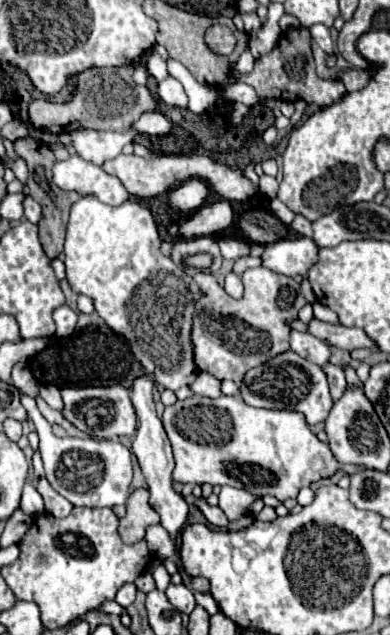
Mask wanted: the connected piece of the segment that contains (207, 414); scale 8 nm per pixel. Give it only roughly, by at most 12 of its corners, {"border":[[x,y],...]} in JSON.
{"border":[[190,396],[162,424],[180,484],[278,500],[340,468],[300,412]]}

